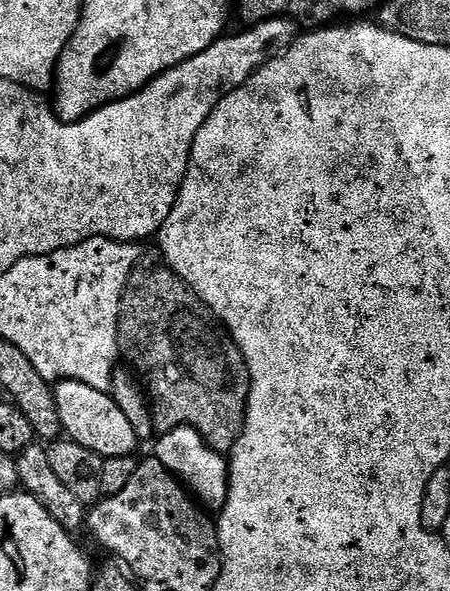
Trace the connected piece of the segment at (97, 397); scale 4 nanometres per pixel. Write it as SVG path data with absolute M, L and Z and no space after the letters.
M63 380L54 383L57 416L61 416L63 434L81 448L89 448L89 452L98 454L100 458L113 456L132 456L135 449L141 446L137 432L133 432L133 424L129 424L106 390L89 388L89 384L81 384L77 380Z

